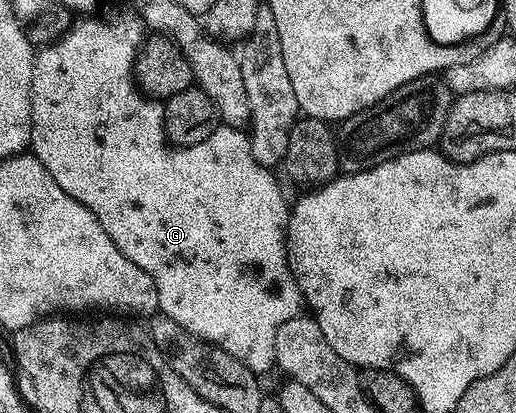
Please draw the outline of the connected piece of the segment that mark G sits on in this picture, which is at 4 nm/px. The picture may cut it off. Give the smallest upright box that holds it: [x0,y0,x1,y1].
[30,19,302,375]

